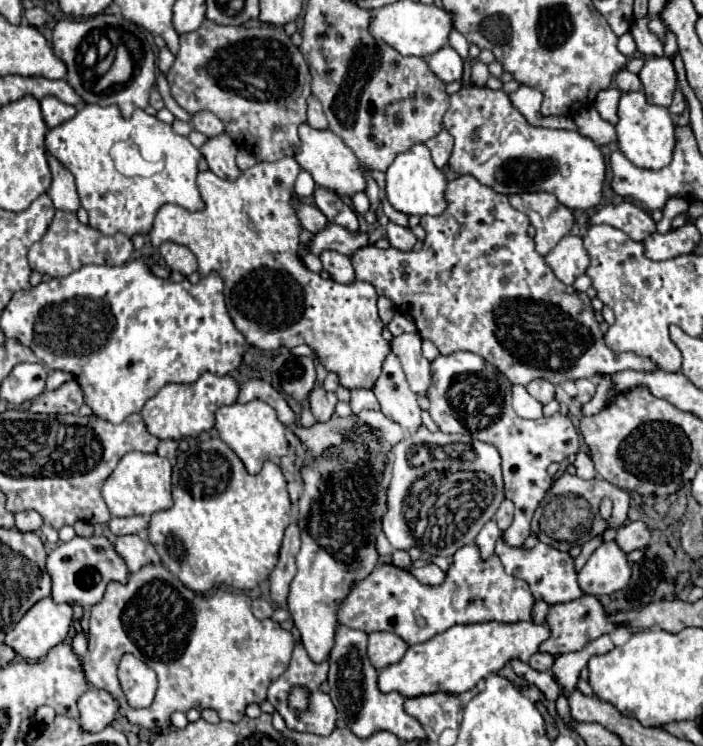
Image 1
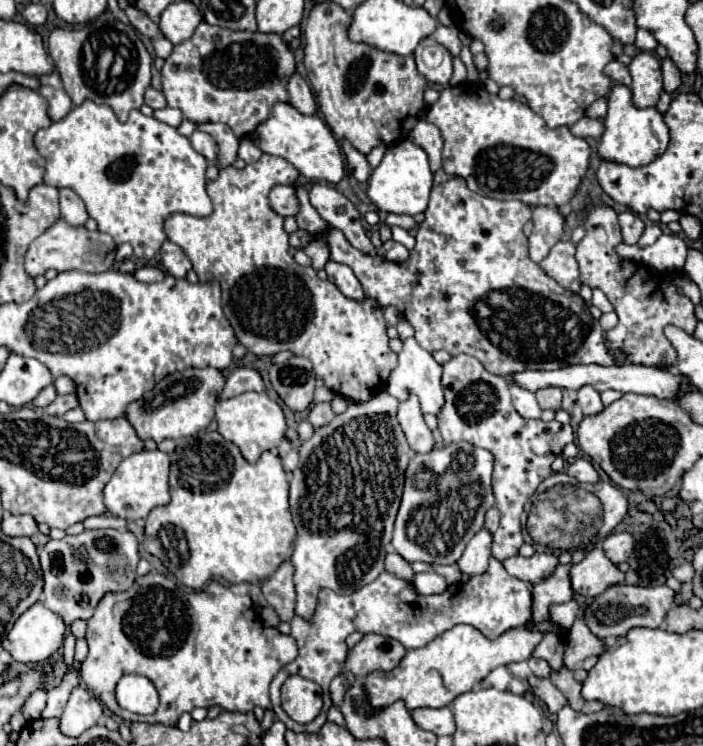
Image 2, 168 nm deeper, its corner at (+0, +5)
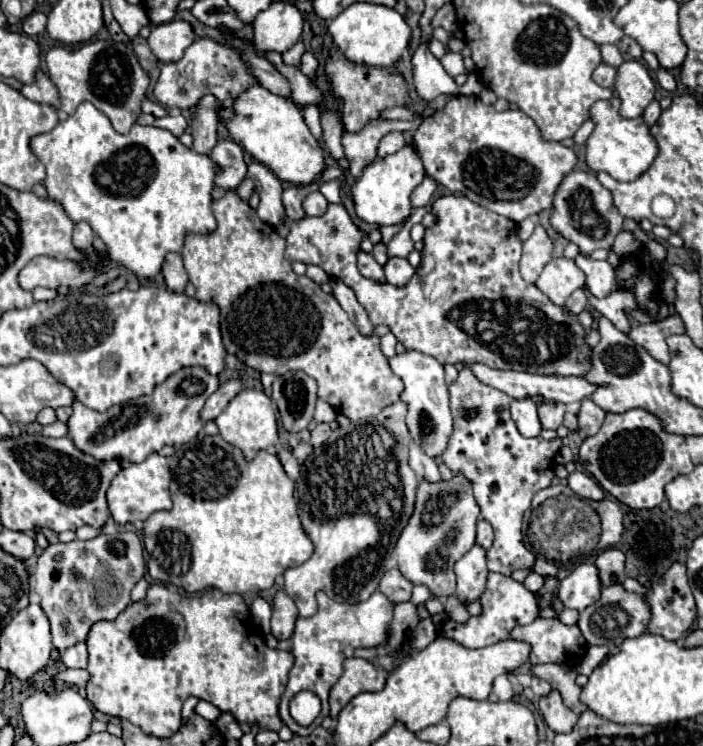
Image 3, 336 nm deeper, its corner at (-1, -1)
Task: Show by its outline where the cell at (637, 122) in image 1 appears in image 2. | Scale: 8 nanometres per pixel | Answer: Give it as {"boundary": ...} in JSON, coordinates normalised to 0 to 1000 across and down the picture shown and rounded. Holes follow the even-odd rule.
{"boundary":[[[879,113],[865,126],[865,153],[859,155],[859,177],[851,190],[851,209],[876,220],[890,220],[896,225],[919,223],[933,214],[950,198],[950,169],[942,161],[942,153],[933,145],[905,145],[899,139],[896,118]]]}

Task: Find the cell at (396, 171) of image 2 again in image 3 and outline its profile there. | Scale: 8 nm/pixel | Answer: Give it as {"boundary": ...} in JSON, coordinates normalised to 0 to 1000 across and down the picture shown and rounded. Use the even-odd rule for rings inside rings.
{"boundary":[[[585,193],[573,196],[562,206],[548,209],[545,214],[536,212],[531,220],[525,220],[525,225],[519,225],[514,239],[499,252],[508,290],[522,300],[536,300],[536,303],[576,298],[587,284],[585,260],[602,244],[602,239],[605,239],[602,214],[596,212],[596,206],[587,201]]]}

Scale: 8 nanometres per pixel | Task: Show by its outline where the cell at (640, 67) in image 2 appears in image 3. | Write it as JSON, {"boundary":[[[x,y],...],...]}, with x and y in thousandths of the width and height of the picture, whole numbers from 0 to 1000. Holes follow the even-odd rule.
{"boundary":[[[892,80],[878,91],[878,129],[883,131],[883,155],[906,158],[932,131],[932,110],[923,102],[923,94],[906,83]]]}

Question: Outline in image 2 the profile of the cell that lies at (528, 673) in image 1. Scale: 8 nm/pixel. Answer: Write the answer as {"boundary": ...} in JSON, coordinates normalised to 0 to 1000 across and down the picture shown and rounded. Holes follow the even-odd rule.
{"boundary":[[[754,906],[751,909],[754,914],[754,922],[760,928],[760,933],[765,933],[785,957],[791,957],[797,949],[805,946],[805,936],[802,930],[780,912],[780,909],[762,909],[762,906]]]}

